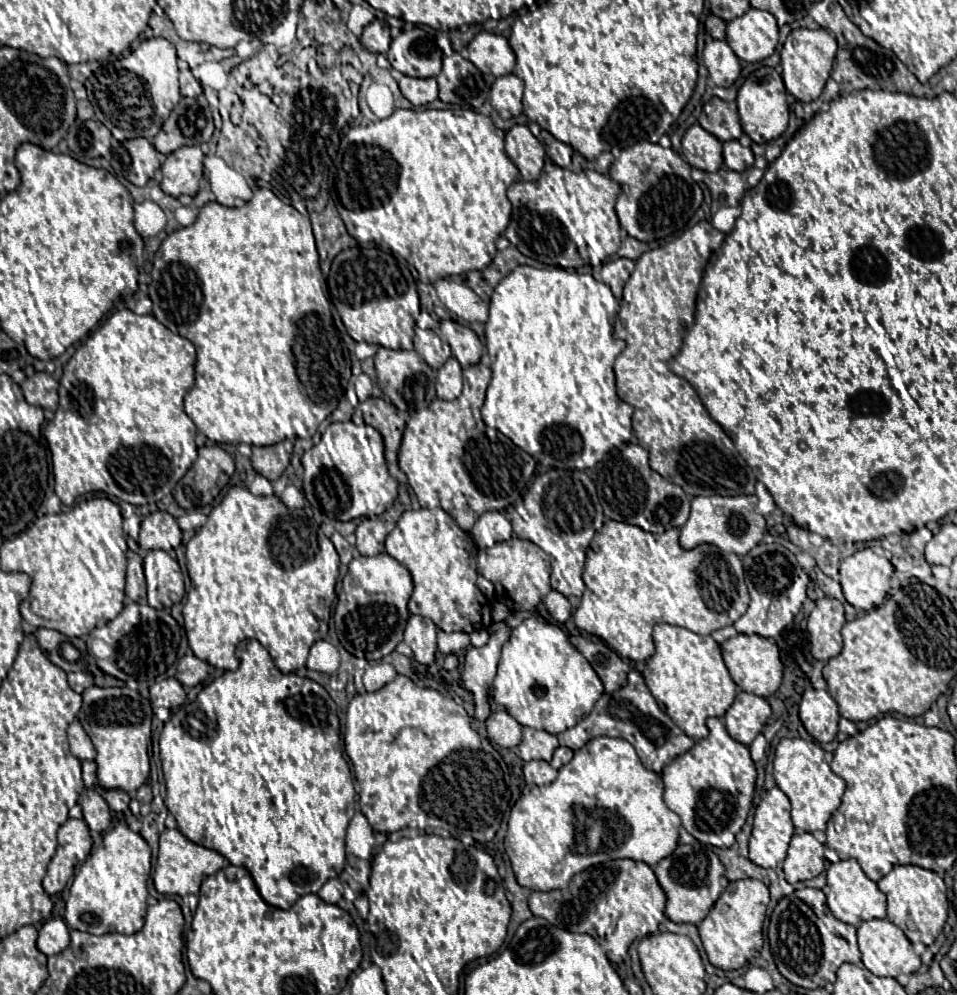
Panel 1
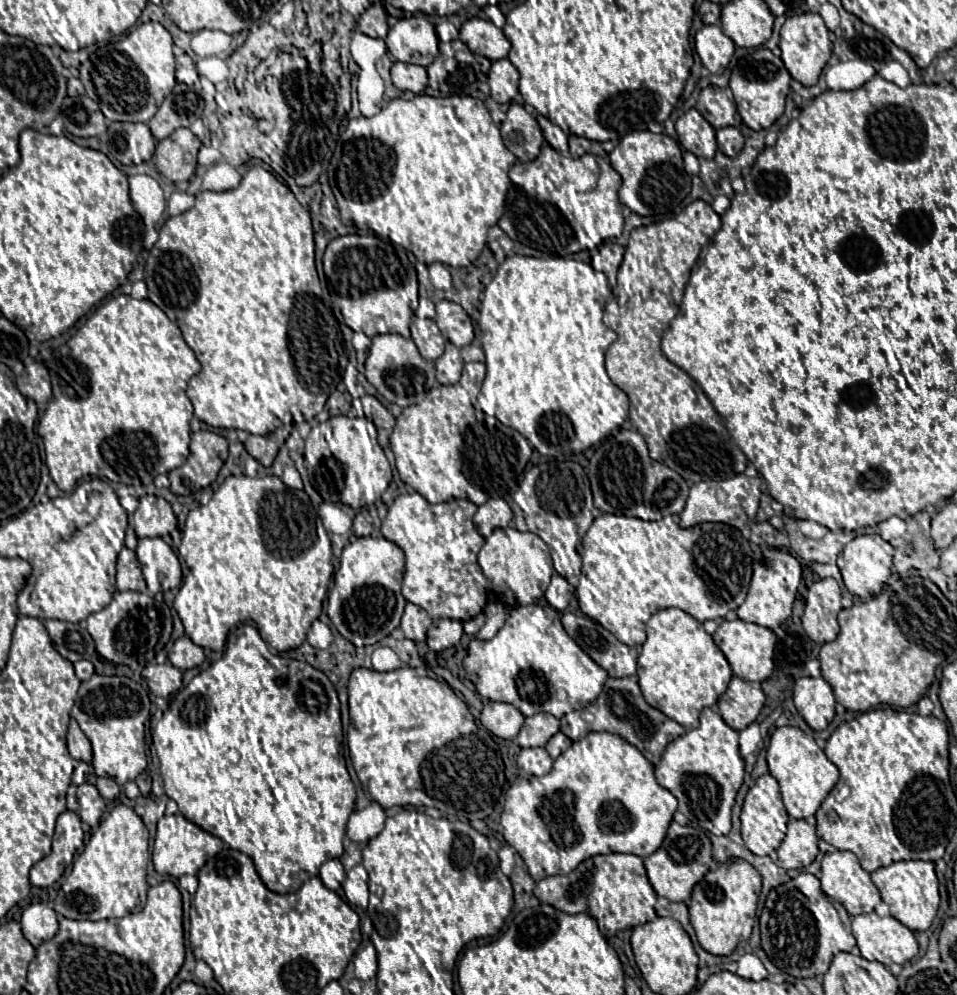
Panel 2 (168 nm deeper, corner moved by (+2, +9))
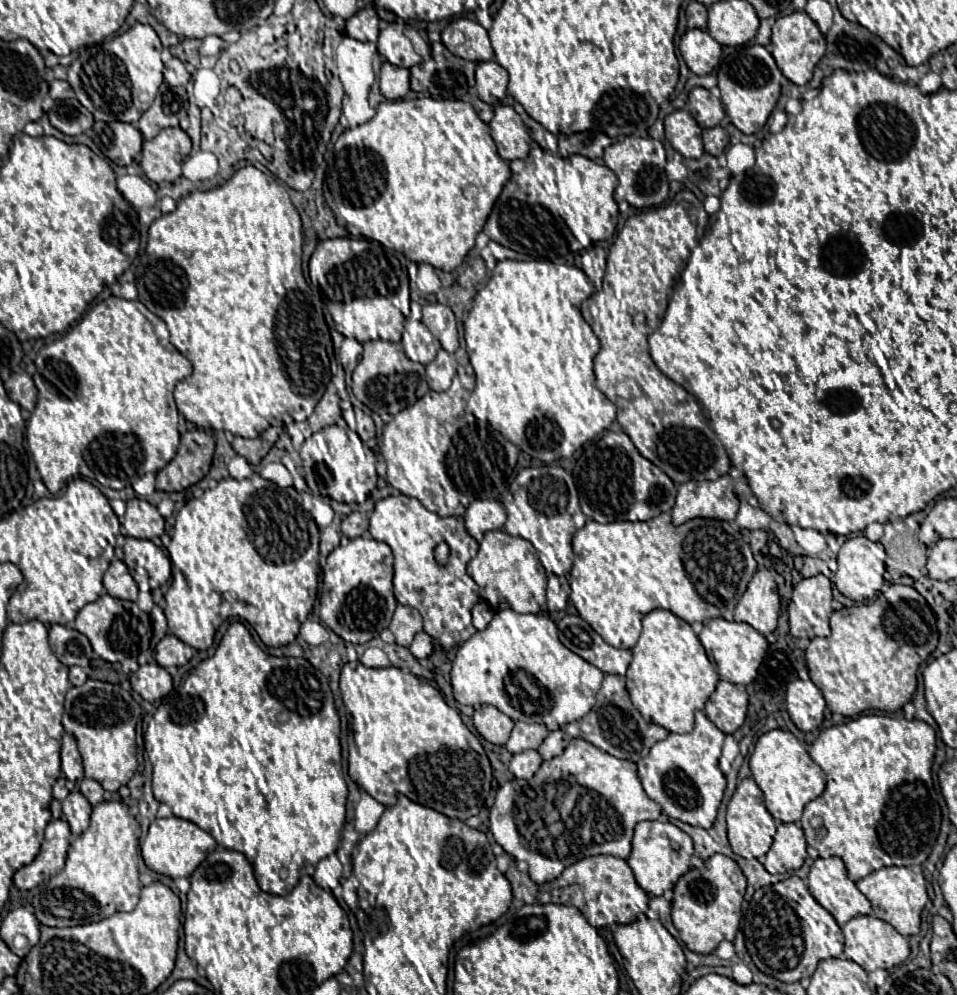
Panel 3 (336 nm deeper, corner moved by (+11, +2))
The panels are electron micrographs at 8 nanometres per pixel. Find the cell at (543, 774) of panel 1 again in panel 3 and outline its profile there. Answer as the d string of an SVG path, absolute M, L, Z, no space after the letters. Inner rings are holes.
M528 749L528 751L522 751L522 753L516 753L510 761L510 771L514 773L514 777L518 779L530 779L542 765L542 757Z

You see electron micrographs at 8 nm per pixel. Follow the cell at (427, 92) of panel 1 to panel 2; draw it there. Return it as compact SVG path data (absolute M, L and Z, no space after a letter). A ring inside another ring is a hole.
M395 62L391 68L391 80L399 90L409 90L413 94L421 94L427 88L427 70L423 66Z

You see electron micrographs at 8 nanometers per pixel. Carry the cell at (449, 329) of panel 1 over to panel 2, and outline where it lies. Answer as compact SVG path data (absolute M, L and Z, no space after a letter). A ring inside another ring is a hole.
M447 300L439 302L435 320L437 320L437 326L441 328L441 332L447 336L447 340L451 344L455 344L457 348L463 348L473 342L473 338L475 338L473 324L461 306L447 302Z

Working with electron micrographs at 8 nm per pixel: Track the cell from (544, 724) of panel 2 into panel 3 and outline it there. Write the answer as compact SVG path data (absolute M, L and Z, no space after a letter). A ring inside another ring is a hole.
M518 721L512 729L510 739L506 741L506 749L510 753L522 753L526 749L538 749L546 739L548 729L542 723L522 723Z

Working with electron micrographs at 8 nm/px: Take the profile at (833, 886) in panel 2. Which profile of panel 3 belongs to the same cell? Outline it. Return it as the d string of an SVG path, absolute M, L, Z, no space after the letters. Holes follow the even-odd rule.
M818 857L810 867L808 889L812 897L836 919L842 927L852 917L872 913L870 901L858 891L856 883L848 877L840 857Z

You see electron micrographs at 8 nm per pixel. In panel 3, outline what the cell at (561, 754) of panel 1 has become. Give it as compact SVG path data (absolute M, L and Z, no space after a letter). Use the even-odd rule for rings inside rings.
M558 729L558 731L550 731L550 735L544 739L544 743L538 747L538 753L542 755L544 761L550 761L554 757L558 757L568 745L568 735Z

